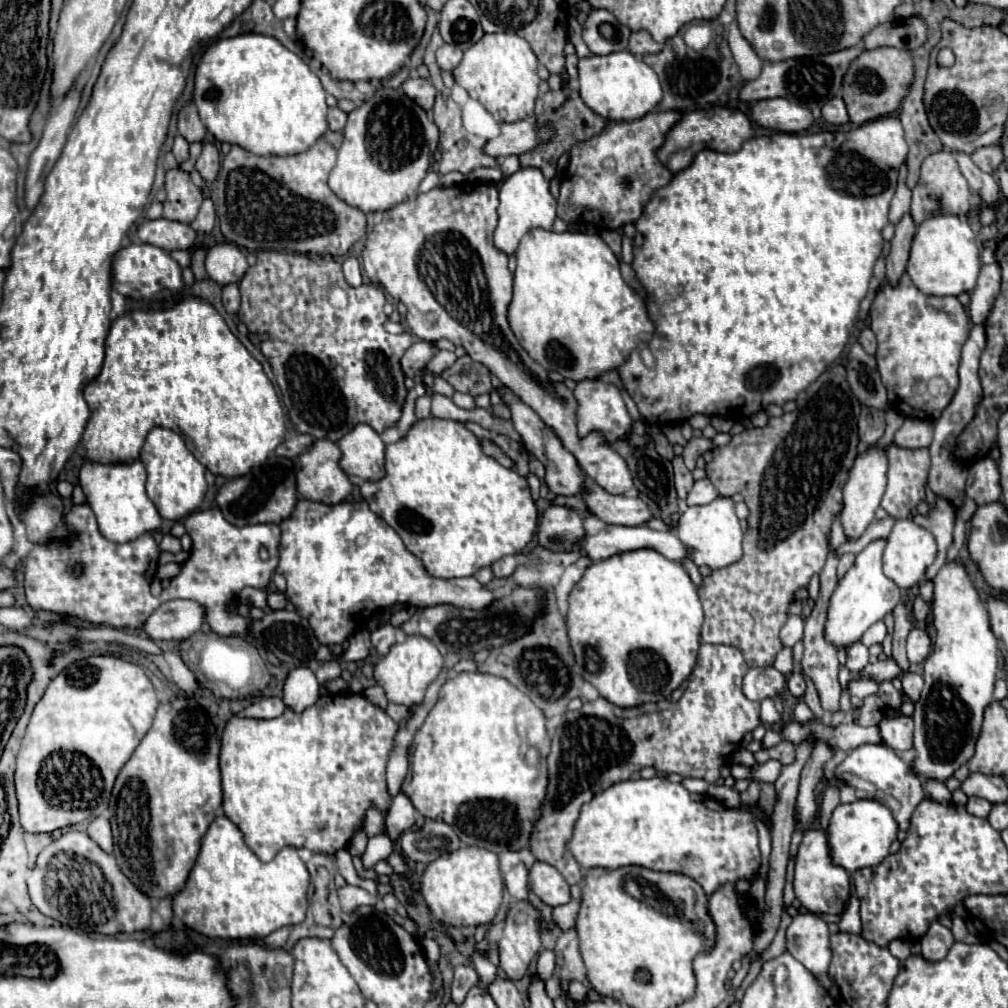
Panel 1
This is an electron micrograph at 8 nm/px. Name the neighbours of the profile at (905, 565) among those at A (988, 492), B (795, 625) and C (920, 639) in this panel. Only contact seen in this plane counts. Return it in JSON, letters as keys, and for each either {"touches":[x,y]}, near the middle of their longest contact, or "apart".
{"A":"apart","B":"apart","C":"apart"}

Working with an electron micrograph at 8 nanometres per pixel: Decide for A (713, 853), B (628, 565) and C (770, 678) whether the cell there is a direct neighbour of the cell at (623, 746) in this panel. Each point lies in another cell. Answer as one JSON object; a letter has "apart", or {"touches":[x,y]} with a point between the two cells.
{"A":{"touches":[577,818]},"B":{"touches":[634,705]},"C":{"touches":[742,689]}}

